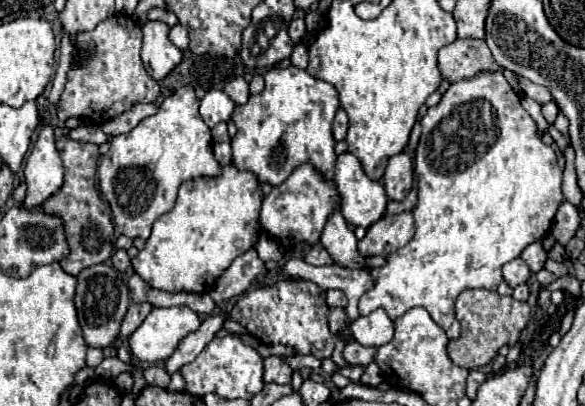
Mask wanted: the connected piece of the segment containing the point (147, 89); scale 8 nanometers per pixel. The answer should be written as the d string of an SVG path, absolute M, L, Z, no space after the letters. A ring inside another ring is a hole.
M114 16L100 22L92 32L76 34L82 46L94 46L96 54L84 62L76 62L68 70L68 80L60 98L58 118L90 118L96 124L114 118L134 104L156 104L160 96L160 86L146 74L140 48L142 48L142 28L134 18Z

